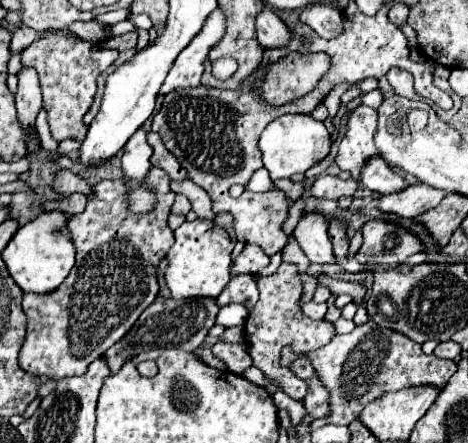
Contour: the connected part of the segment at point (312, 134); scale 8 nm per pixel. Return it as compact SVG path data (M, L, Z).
M283 115L261 133L259 151L263 155L263 167L271 173L273 179L291 177L305 173L309 167L317 165L329 155L331 133L321 121L315 121L311 115Z

